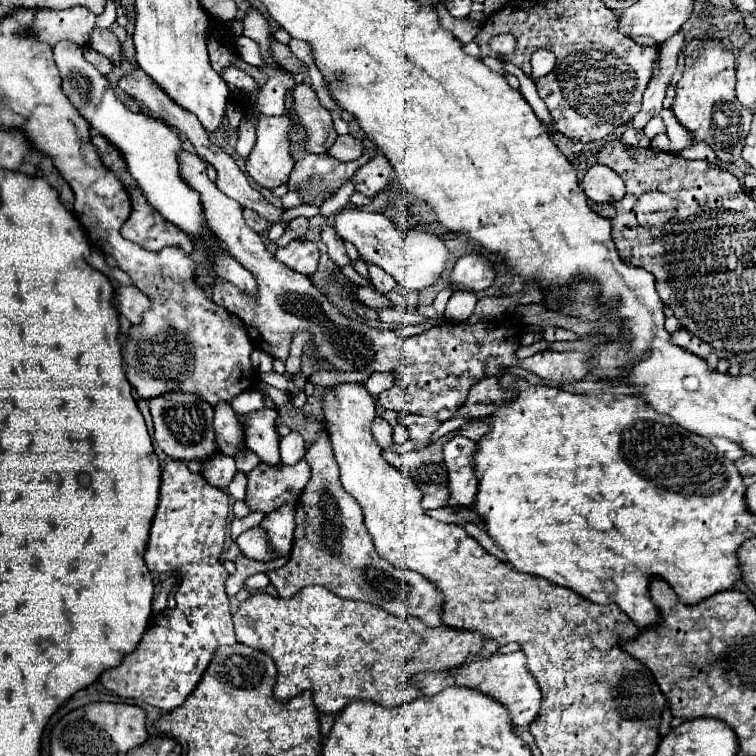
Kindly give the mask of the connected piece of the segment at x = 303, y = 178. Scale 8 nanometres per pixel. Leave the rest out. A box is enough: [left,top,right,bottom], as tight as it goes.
[283,123,355,209]

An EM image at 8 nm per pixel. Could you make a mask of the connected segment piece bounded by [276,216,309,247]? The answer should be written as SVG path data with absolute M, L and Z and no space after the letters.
M300 216L292 220L287 227L285 227L285 232L276 241L278 247L284 247L289 244L292 240L303 238L309 227L309 222L307 218Z

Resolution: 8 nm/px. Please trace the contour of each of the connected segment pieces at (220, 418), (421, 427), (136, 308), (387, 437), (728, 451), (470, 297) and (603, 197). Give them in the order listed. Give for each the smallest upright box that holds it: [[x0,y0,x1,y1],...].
[[215,405,243,455],[401,415,439,449],[113,285,149,323],[372,416,393,450],[711,437,745,461],[445,289,477,323],[581,165,625,203]]

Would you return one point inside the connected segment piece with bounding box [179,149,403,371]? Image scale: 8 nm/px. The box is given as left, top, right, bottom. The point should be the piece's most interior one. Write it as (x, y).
(286, 301)

